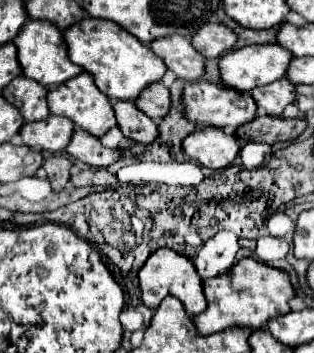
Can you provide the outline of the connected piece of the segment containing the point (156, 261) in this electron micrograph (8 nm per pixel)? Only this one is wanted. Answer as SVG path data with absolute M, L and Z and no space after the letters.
M161 248L157 252L153 252L147 262L143 264L143 268L139 270L139 284L141 284L141 300L145 306L149 308L157 308L161 304L163 298L167 296L175 296L183 302L185 310L189 316L197 316L199 312L203 312L207 308L207 300L203 294L203 284L201 284L201 276L197 274L193 262L183 256L177 254L175 250L169 248Z

